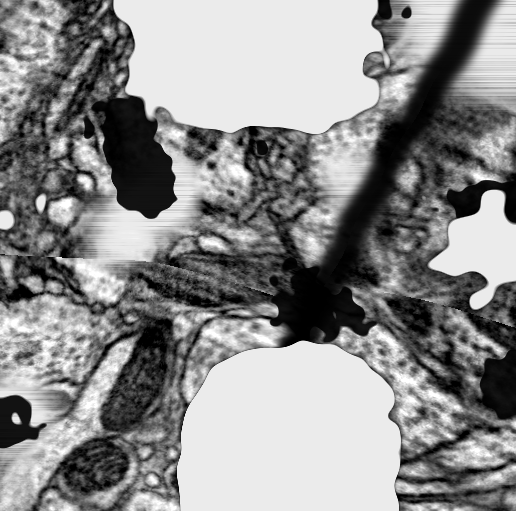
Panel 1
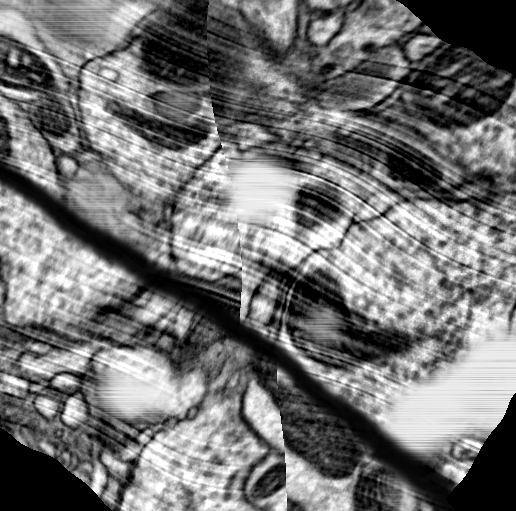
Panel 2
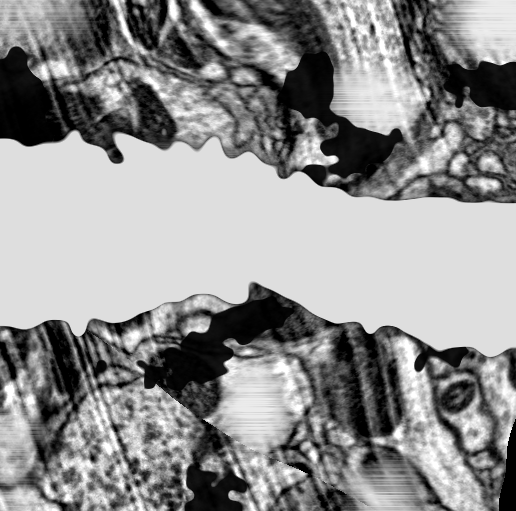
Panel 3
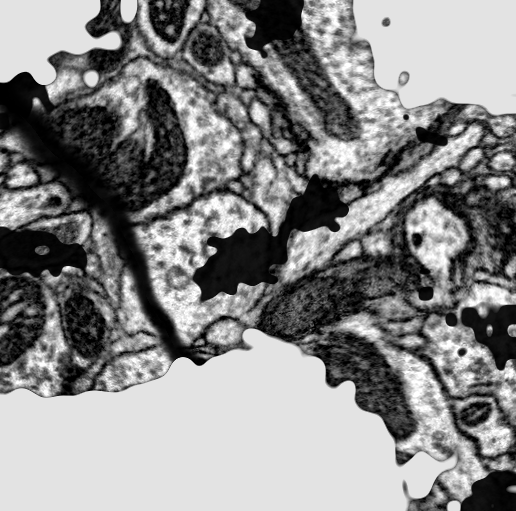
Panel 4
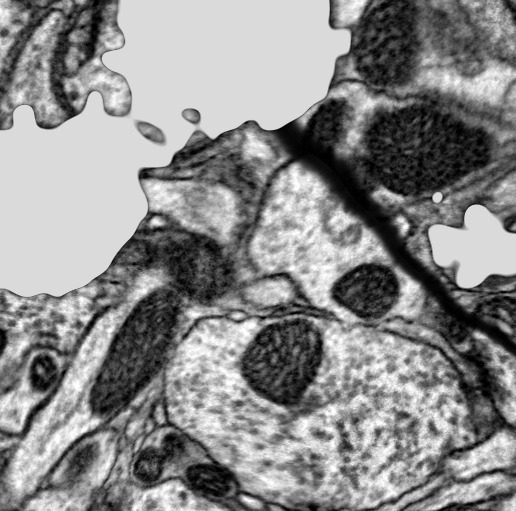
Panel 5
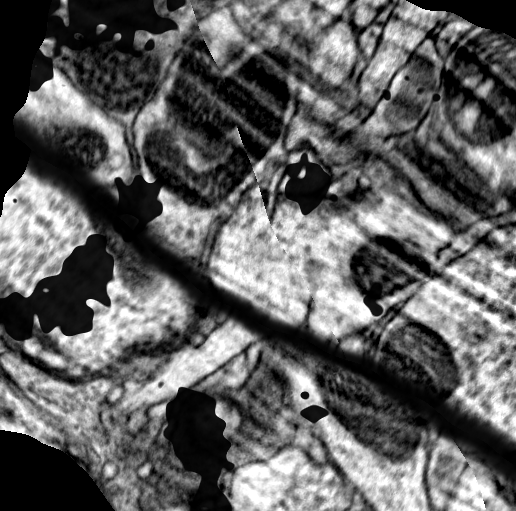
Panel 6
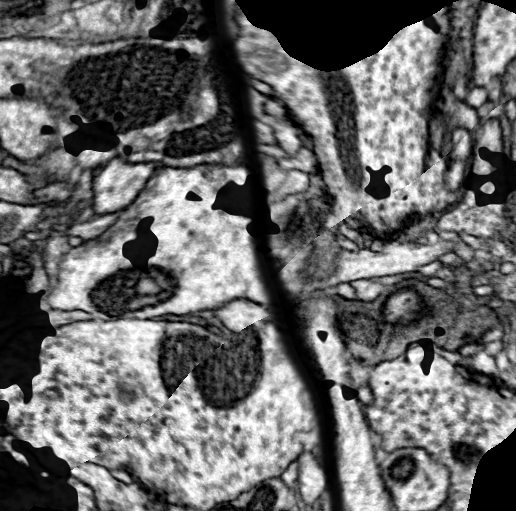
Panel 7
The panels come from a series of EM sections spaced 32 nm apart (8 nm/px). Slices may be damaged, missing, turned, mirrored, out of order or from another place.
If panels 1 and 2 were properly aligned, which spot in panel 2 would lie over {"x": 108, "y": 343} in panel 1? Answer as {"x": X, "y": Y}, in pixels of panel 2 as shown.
{"x": 238, "y": 413}

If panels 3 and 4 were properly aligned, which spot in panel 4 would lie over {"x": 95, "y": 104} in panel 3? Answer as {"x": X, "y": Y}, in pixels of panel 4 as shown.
{"x": 111, "y": 124}

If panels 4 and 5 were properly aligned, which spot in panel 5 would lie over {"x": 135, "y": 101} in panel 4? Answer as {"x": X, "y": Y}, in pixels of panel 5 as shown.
{"x": 350, "y": 120}

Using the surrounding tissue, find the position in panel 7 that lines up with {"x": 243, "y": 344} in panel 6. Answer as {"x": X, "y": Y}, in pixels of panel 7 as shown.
{"x": 347, "y": 277}

